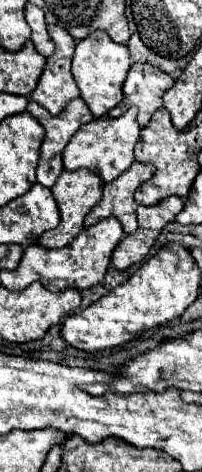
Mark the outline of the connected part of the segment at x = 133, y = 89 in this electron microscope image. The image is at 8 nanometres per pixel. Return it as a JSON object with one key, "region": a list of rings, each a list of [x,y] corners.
{"region":[[[136,63],[130,67],[124,81],[124,99],[108,113],[110,117],[120,117],[132,105],[138,107],[138,125],[146,127],[154,111],[162,107],[162,93],[174,85],[168,73],[158,71],[150,63]]]}

